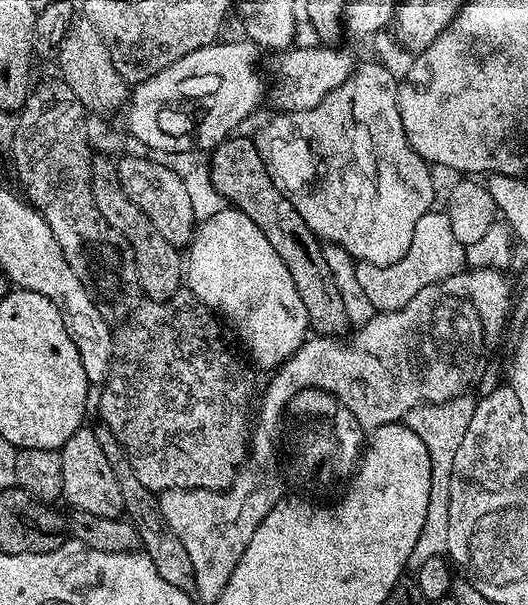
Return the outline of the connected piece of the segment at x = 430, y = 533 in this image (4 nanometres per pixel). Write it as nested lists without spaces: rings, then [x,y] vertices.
[[[465,395],[453,401],[445,401],[442,405],[427,403],[414,407],[402,418],[402,424],[426,443],[426,451],[432,464],[430,481],[430,507],[426,511],[426,523],[422,523],[422,532],[418,534],[418,543],[414,543],[414,551],[410,551],[408,569],[414,571],[426,563],[426,559],[441,556],[448,547],[450,531],[450,475],[454,471],[454,455],[458,455],[458,443],[462,443],[462,435],[466,435],[466,427],[472,418],[473,398]]]

